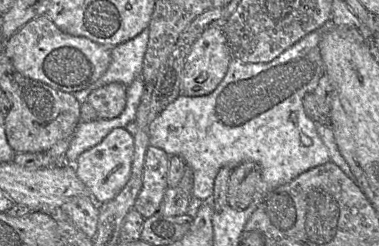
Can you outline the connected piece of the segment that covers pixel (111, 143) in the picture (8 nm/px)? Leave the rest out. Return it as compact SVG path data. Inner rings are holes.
M113 128L101 142L82 152L74 163L78 178L97 204L116 197L130 178L134 155L134 137L126 128Z

